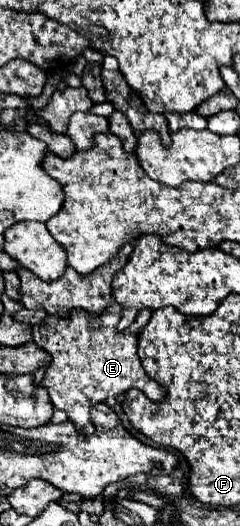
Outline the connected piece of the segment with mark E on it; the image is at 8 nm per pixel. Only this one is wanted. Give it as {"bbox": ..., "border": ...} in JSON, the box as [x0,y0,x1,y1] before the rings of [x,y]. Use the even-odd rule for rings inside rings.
{"bbox":[32,309,164,435],"border":[[[74,309],[72,317],[56,317],[48,315],[42,323],[32,327],[34,343],[50,353],[52,363],[46,369],[42,379],[42,387],[48,389],[48,397],[54,409],[60,409],[68,415],[68,419],[76,425],[76,429],[84,435],[94,433],[94,425],[90,421],[90,407],[106,401],[108,397],[118,397],[128,389],[140,389],[148,399],[162,401],[164,389],[146,375],[140,359],[138,359],[138,333],[150,321],[152,311],[142,309],[136,321],[124,329],[122,333],[108,327],[90,329],[90,315],[82,309]]]}

